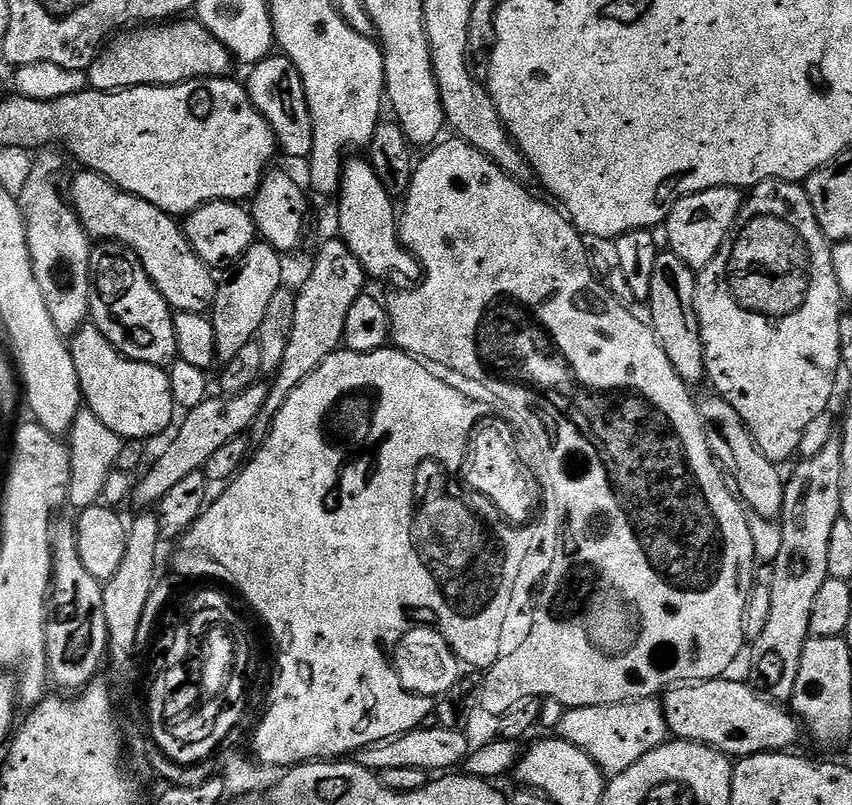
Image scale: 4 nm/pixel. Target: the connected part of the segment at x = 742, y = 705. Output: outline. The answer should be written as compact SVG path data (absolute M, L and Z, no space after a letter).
M728 679L685 682L667 689L662 703L669 733L678 740L716 748L729 758L795 749L796 739L802 736L802 725L795 715L765 698L751 683Z

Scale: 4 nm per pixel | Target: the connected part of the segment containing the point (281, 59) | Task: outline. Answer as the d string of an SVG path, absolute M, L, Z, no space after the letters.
M273 54L251 65L252 72L246 79L246 87L250 102L266 118L270 130L276 136L279 151L300 162L307 161L314 146L314 126L310 118L310 110L306 102L306 90L302 86L302 78L298 70L283 54Z

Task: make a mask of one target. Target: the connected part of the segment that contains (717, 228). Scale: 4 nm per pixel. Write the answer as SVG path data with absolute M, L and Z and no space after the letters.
M711 188L682 198L666 221L668 248L693 270L704 268L732 235L745 199L745 193L738 188Z

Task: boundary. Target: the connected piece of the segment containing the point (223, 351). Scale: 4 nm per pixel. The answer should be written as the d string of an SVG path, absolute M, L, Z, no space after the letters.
M257 242L246 250L242 259L236 261L234 270L227 273L228 281L216 289L216 302L210 309L210 319L214 326L216 359L227 362L242 354L242 346L253 343L259 337L262 317L274 294L285 283L284 264L281 253L274 251L268 244Z

